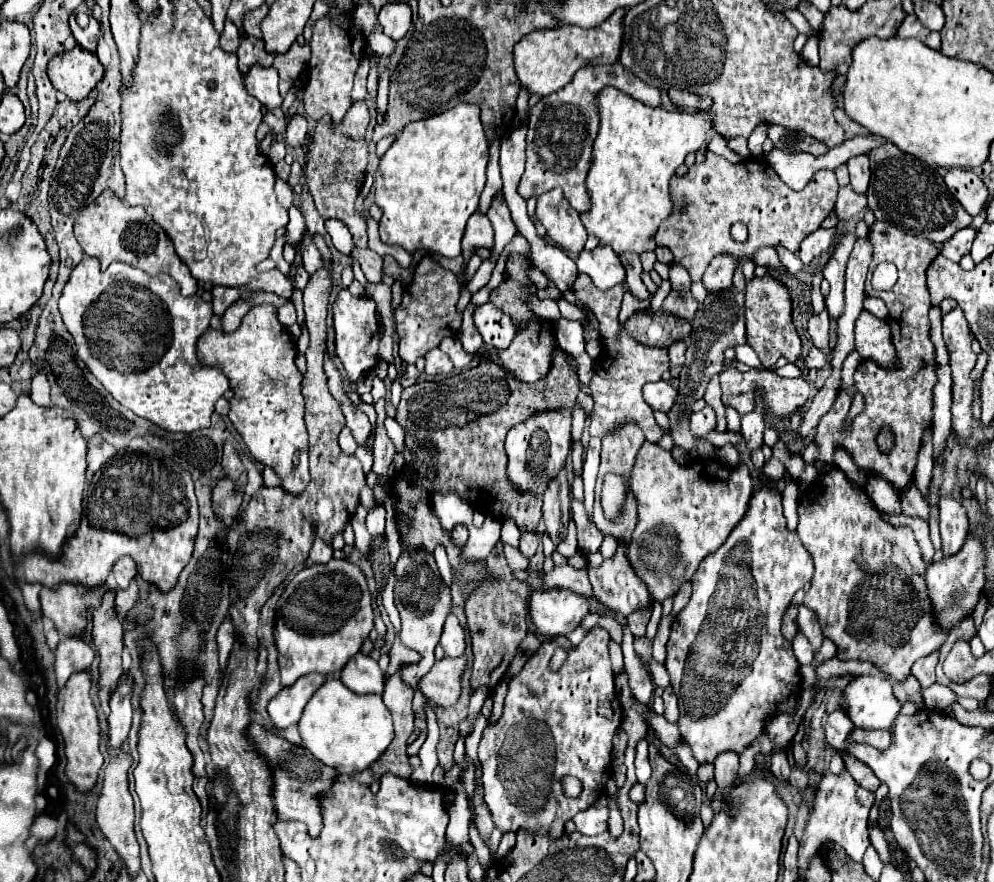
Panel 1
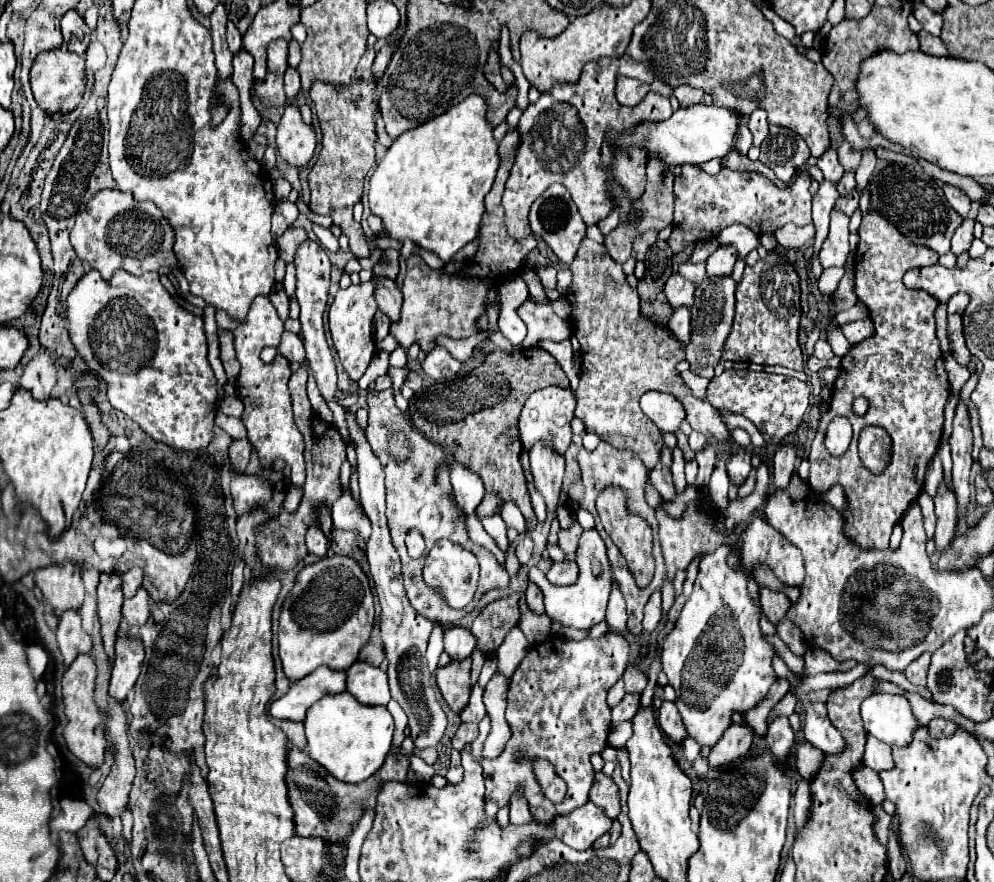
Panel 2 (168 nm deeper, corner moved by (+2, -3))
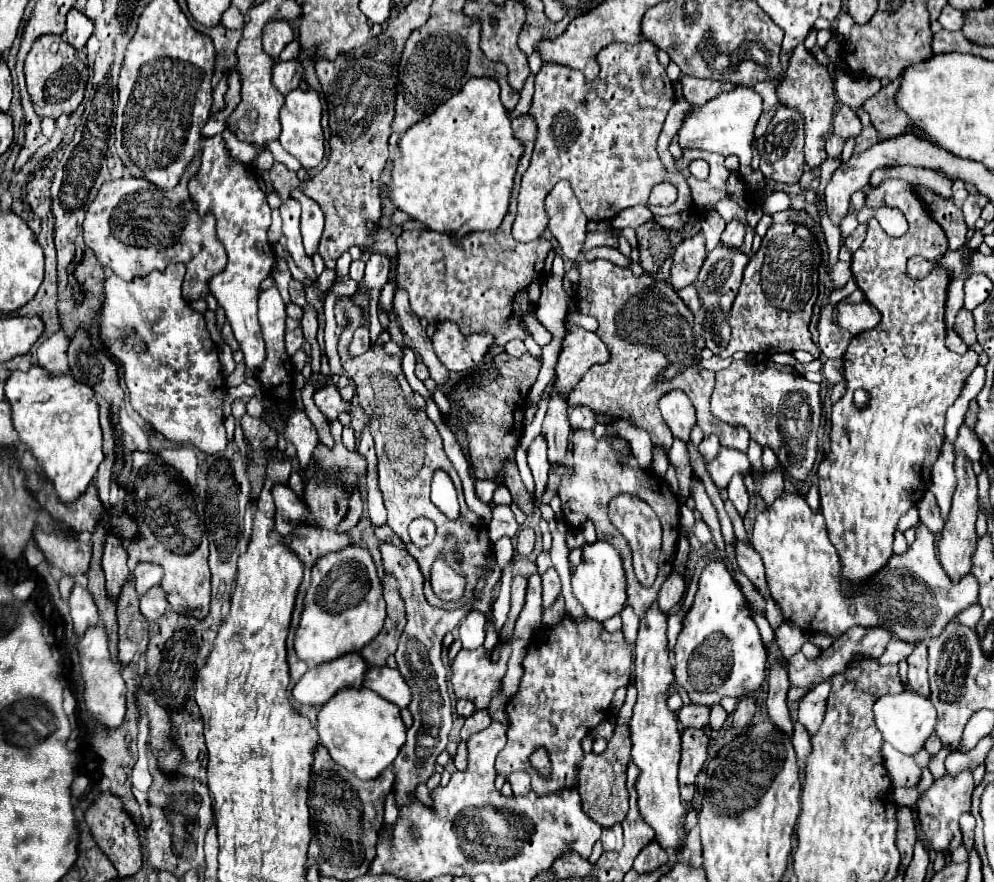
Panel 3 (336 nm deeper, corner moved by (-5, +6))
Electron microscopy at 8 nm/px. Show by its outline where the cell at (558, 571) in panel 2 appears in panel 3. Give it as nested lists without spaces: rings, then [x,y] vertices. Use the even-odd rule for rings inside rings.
[[[549,568],[541,578],[543,578],[543,608],[549,608],[555,602],[555,596],[561,592],[561,580],[553,568]]]

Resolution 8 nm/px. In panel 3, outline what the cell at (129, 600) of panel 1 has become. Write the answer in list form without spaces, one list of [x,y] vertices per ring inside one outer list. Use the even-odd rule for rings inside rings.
[[[161,586],[151,588],[145,596],[141,596],[141,614],[151,622],[161,618],[167,612],[167,606],[169,606],[169,602],[167,602]]]

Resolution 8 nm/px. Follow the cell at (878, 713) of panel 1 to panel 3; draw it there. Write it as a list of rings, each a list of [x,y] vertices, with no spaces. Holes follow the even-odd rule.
[[[903,692],[903,694],[897,694],[897,696],[883,696],[873,706],[873,712],[875,712],[877,728],[883,734],[883,740],[889,742],[895,750],[899,750],[907,756],[917,754],[925,746],[927,738],[935,732],[937,712],[927,698],[917,696],[915,692]]]

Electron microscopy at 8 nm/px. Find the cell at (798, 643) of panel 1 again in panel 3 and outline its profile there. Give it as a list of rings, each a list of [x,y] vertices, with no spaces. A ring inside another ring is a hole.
[[[769,598],[769,600],[765,600],[765,616],[767,616],[767,620],[769,620],[771,628],[777,628],[777,626],[783,622],[781,610],[779,610],[779,606],[777,606],[771,598]]]

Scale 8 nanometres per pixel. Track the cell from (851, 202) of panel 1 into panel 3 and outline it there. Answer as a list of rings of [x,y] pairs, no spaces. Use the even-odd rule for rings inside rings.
[[[867,126],[861,130],[861,134],[857,136],[857,142],[855,142],[855,152],[865,152],[869,146],[873,146],[877,142],[877,130],[873,126]]]

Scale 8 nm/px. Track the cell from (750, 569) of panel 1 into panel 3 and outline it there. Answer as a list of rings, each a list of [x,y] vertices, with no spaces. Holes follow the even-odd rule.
[[[709,562],[701,572],[695,602],[685,616],[683,630],[677,636],[673,652],[675,680],[687,690],[689,698],[697,706],[713,706],[719,704],[723,696],[739,698],[761,690],[769,666],[767,650],[749,616],[741,588],[729,576],[723,562]]]

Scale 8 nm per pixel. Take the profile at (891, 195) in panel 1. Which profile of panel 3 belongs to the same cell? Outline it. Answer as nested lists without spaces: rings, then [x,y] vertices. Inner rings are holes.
[[[919,190],[919,196],[933,220],[937,220],[945,228],[949,250],[963,248],[967,242],[967,224],[963,220],[963,212],[951,200],[945,200],[933,192]]]

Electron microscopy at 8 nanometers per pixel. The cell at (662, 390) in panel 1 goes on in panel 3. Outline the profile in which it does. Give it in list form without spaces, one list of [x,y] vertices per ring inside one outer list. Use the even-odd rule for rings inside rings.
[[[681,390],[669,392],[669,396],[661,398],[661,414],[671,428],[673,436],[681,442],[689,442],[689,432],[695,426],[695,408],[691,400]]]

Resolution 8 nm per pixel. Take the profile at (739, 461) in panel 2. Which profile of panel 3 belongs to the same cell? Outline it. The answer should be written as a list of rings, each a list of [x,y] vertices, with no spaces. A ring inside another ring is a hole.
[[[735,474],[735,476],[733,476],[727,492],[729,492],[729,500],[731,500],[733,506],[737,508],[739,516],[745,518],[745,514],[747,514],[747,504],[749,504],[749,494],[747,494],[747,490],[745,490],[745,486],[743,486],[743,476],[741,476],[741,474]]]

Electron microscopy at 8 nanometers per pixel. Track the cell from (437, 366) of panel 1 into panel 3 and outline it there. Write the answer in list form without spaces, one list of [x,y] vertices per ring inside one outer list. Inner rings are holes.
[[[445,320],[433,334],[433,348],[445,368],[453,372],[469,372],[481,364],[483,356],[493,346],[493,340],[491,334],[463,336],[455,322]]]

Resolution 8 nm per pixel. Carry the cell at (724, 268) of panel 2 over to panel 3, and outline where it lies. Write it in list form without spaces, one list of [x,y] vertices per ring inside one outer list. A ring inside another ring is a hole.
[[[731,220],[731,222],[727,222],[727,228],[721,236],[721,244],[729,246],[729,248],[741,248],[743,236],[745,236],[745,224],[741,220]]]

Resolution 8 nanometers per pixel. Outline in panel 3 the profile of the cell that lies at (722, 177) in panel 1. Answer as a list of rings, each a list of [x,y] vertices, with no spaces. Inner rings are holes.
[[[685,148],[683,156],[677,162],[677,170],[683,170],[691,160],[703,158],[709,162],[709,176],[705,180],[697,180],[693,176],[689,176],[689,186],[691,186],[691,196],[693,196],[693,204],[699,212],[711,212],[711,204],[719,202],[721,198],[727,198],[725,194],[725,184],[727,184],[727,176],[729,170],[723,166],[723,156],[721,154],[713,154],[713,152],[705,152],[705,150],[691,150]]]

